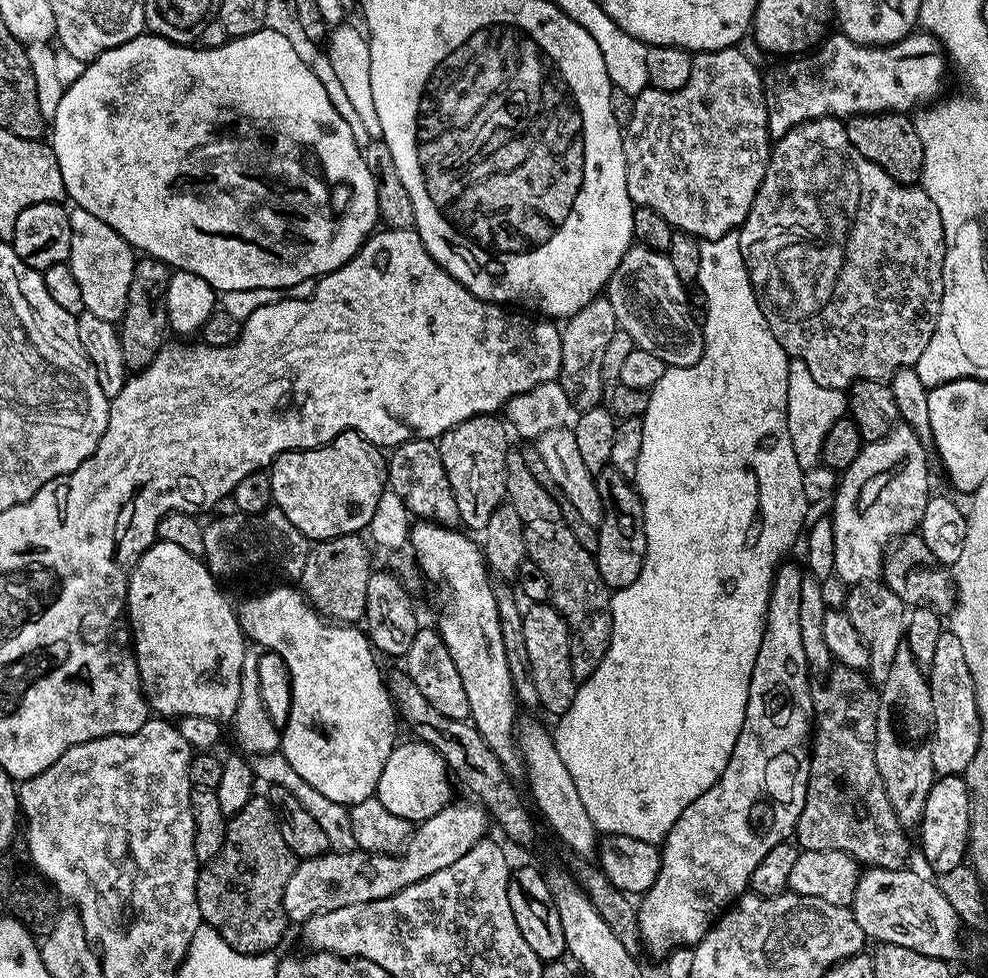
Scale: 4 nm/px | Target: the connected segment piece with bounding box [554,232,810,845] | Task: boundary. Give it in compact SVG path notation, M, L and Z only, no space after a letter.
M728 232L725 236L719 236L717 240L705 240L701 243L700 253L702 254L702 266L698 266L696 284L702 290L702 294L706 294L706 314L702 317L704 353L702 358L698 358L698 362L694 362L694 366L686 366L685 368L665 367L662 378L658 378L656 385L648 392L648 405L642 417L642 454L638 454L638 470L634 477L634 487L636 493L639 494L640 499L644 502L644 525L646 526L646 558L644 559L644 565L638 574L638 578L634 578L634 582L630 582L630 586L618 588L612 592L612 637L610 638L610 646L606 650L606 658L602 658L602 662L598 662L598 666L594 670L594 674L590 674L590 678L579 681L574 694L574 702L570 702L570 710L566 710L566 714L558 717L555 721L556 728L554 727L554 739L556 749L558 750L558 758L562 758L566 770L570 770L570 778L574 778L575 789L578 790L578 795L582 798L582 805L586 808L587 813L590 814L590 819L596 827L597 833L609 836L638 838L642 842L650 842L655 845L659 845L664 837L667 836L668 831L674 826L674 822L678 822L682 810L686 810L686 806L690 806L690 802L697 800L703 792L710 790L710 786L714 786L714 782L718 782L722 770L726 770L726 762L730 762L732 751L734 750L734 742L738 742L738 734L744 725L744 711L746 710L748 691L750 690L750 674L754 670L754 658L758 658L758 646L762 646L764 619L766 618L768 603L770 602L772 579L776 573L776 567L787 557L784 555L795 546L796 539L799 536L801 539L802 533L806 528L806 521L809 519L808 511L810 511L808 499L805 492L802 491L804 470L799 468L798 461L794 456L793 443L790 442L789 427L787 426L787 368L790 357L778 342L778 338L774 338L774 334L764 317L764 311L760 308L756 292L752 289L752 283L742 258L739 235L736 232Z

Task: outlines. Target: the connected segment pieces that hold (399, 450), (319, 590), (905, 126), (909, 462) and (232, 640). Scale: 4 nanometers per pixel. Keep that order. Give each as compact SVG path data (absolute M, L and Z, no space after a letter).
M407 440L391 449L386 460L388 466L387 487L402 502L406 502L409 513L424 522L443 524L456 528L460 524L458 502L454 502L454 490L450 490L450 478L446 478L446 466L442 466L440 445L434 440Z
M360 534L317 540L309 547L306 570L302 570L299 583L304 595L308 597L308 603L321 616L353 626L359 625L365 619L366 586L374 570L368 548L370 549L369 541Z
M866 112L847 117L844 125L846 138L870 162L882 166L890 178L900 184L915 185L924 175L924 151L922 138L918 138L915 119L902 112Z
M897 423L890 434L886 434L886 438L873 444L865 443L858 458L854 458L854 462L850 462L848 469L839 477L836 495L830 504L830 519L834 526L835 575L841 576L848 586L879 581L884 570L884 554L890 545L902 536L915 533L922 522L922 514L930 495L928 452L919 434L904 423Z
M157 540L151 544L128 575L126 615L132 650L136 653L144 699L157 717L181 718L197 715L198 718L226 722L236 715L240 701L240 675L244 665L246 637L240 627L237 609L224 597L223 590L216 584L219 584L217 577L212 575L201 557L186 554L186 550L165 540Z

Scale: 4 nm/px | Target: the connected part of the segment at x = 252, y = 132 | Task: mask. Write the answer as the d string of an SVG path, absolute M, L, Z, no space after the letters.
M264 28L261 32L255 32L252 36L238 36L229 39L227 44L223 44L217 48L173 44L171 40L151 34L135 36L130 42L126 42L122 46L114 46L110 50L103 52L101 56L97 56L95 60L87 65L85 72L73 85L65 87L62 94L62 102L58 102L56 116L50 122L50 136L51 132L52 140L50 139L50 147L53 154L58 158L58 170L62 170L64 191L67 199L69 201L73 200L71 203L75 207L82 210L90 210L90 214L94 214L94 218L102 218L102 222L106 222L106 226L110 226L116 231L137 253L143 254L145 257L153 260L161 260L163 264L167 264L173 270L198 274L198 278L206 278L206 282L210 282L210 286L215 288L217 293L220 294L234 290L258 290L259 288L294 286L295 283L302 282L303 279L317 279L327 276L328 273L338 270L346 262L353 260L357 252L359 252L360 247L364 245L365 240L373 235L374 229L380 220L378 194L376 193L374 178L371 177L370 170L367 169L362 149L354 142L350 126L346 124L342 115L338 114L337 110L335 110L333 103L330 102L329 95L326 94L325 87L322 86L322 82L318 80L314 71L310 70L294 54L294 49L290 46L289 39L275 33L274 30Z

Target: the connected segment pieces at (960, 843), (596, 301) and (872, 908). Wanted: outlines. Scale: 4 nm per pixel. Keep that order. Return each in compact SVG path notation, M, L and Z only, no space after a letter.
M963 775L939 777L926 798L924 813L918 825L920 848L924 851L925 862L933 868L933 873L953 870L965 863L971 821L972 798L968 795L968 784Z
M601 294L586 302L578 314L567 317L560 328L562 342L562 366L558 382L566 390L573 409L595 408L605 399L606 381L602 374L602 353L606 342L618 331L614 306L610 306L607 295Z
M908 866L894 870L869 867L861 871L850 905L854 918L862 926L865 937L873 936L880 944L906 946L906 950L952 962L960 952L961 920L946 902L937 881L927 880L910 869Z

